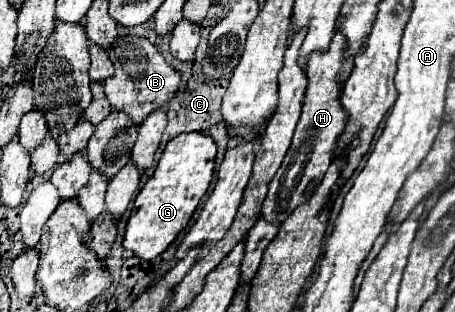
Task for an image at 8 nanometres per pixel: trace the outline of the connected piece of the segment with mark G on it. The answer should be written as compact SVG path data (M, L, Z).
M180 133L178 137L168 141L154 175L148 179L148 183L142 187L134 201L132 215L126 225L124 249L134 251L146 261L158 257L162 251L168 249L178 233L190 223L196 207L200 205L204 193L210 187L214 175L214 157L216 143L204 133Z

